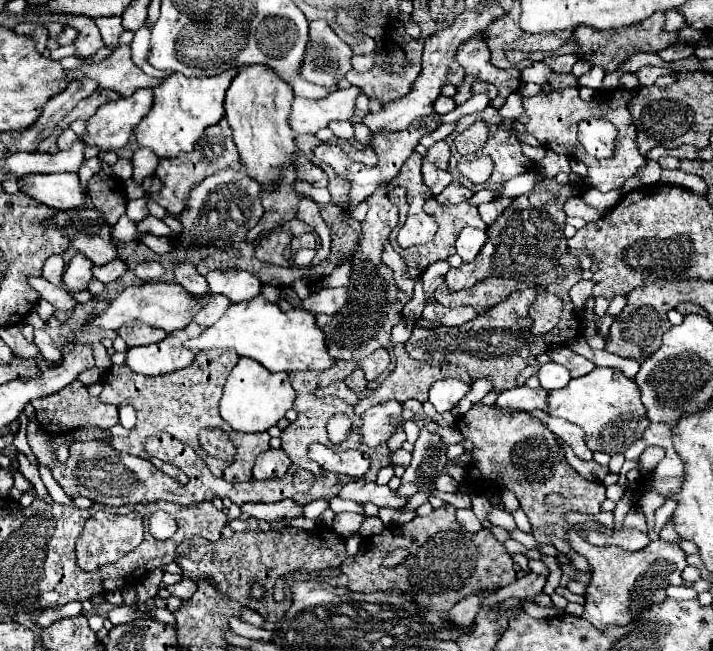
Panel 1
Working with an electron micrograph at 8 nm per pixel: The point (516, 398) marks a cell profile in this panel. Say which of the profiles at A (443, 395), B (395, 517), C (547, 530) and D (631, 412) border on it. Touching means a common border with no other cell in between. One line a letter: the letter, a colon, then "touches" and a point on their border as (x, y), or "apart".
A: apart
B: apart
C: touches (512, 409)
D: touches (547, 401)

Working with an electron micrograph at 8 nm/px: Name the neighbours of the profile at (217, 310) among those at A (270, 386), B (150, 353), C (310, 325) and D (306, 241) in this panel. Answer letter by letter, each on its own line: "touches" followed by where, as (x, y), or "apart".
A: apart
B: touches (199, 324)
C: touches (220, 317)
D: apart

